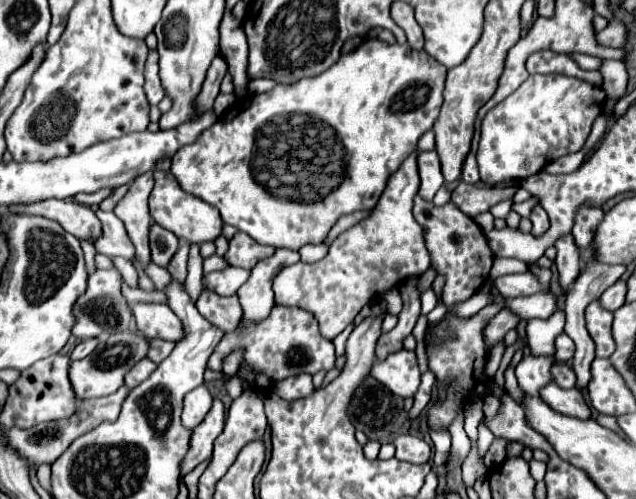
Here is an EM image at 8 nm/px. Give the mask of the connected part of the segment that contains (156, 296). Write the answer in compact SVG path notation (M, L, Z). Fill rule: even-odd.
M124 284L124 298L126 298L130 304L136 304L136 302L167 304L167 296L163 291L145 291L142 289L132 289L128 288L126 284Z

